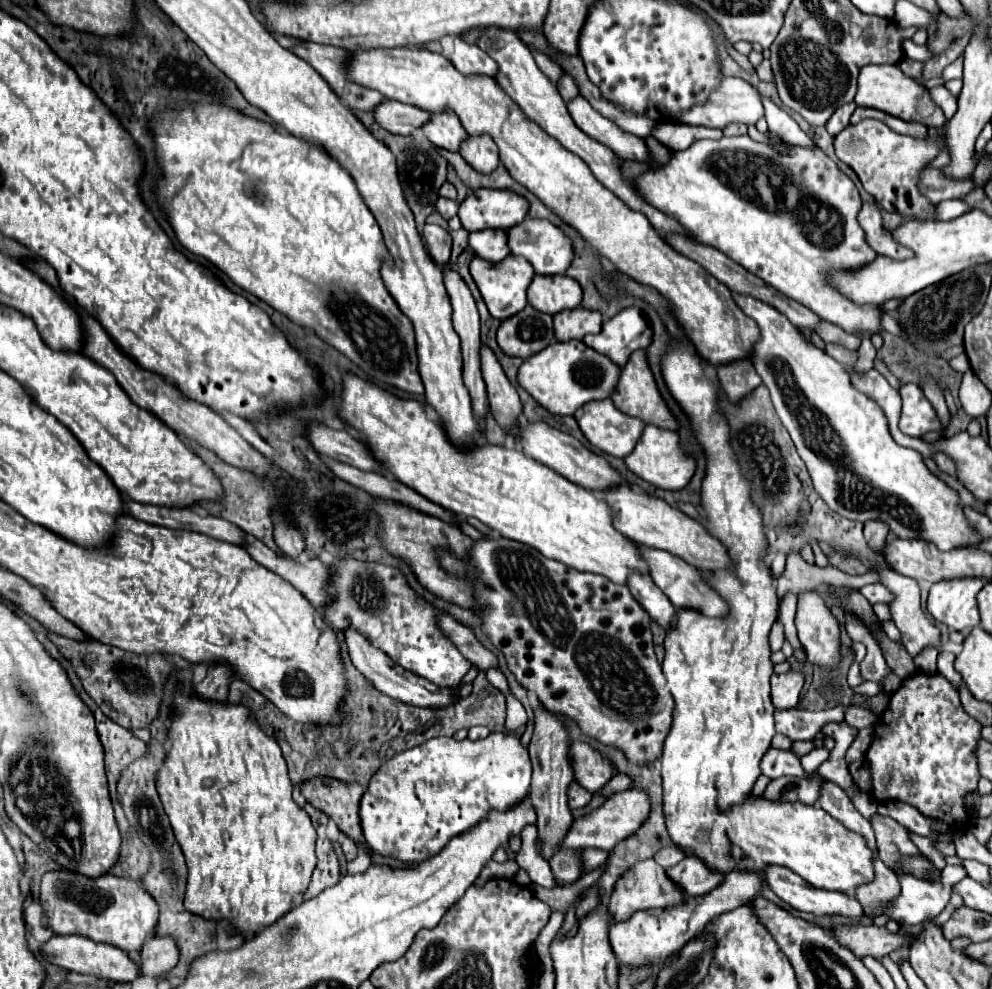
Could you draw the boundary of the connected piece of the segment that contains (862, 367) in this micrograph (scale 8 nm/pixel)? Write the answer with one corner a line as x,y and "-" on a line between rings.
870,337
862,339
862,345
858,349
858,363
856,363
856,371
868,371
872,369
872,361
876,357
876,349
870,341

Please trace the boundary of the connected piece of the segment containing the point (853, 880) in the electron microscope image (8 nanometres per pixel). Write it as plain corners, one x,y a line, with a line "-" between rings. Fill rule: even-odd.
748,797
742,805
726,811
722,819
726,819
732,845
748,853
758,867
762,867
762,863
788,867
812,887
842,893
854,891
874,879
876,857
866,839
840,825
840,821
820,807

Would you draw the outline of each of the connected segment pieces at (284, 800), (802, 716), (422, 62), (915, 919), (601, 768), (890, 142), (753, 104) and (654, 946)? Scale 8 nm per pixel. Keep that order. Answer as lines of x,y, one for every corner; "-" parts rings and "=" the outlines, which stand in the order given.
178,691
174,707
176,717
168,729
172,749
158,771
156,787
188,865
184,907
208,921
226,921
236,935
246,939
274,925
290,911
294,897
306,893
316,867
316,829
292,799
280,747
256,725
248,725
248,713
240,705
192,701
192,693
=
834,707
828,711
800,711
800,709
786,709
786,711
776,711
776,731
790,737
792,741
806,741
814,739
822,725
828,721
844,721
844,709
=
412,47
370,49
370,51
352,53
352,59
348,63
348,77
364,87
380,91
386,97
386,101
374,109
374,117
376,117
376,123
380,123
390,133
410,135
414,129
428,123
432,113
454,111
460,123
464,125
464,129
468,131
468,135
482,135
482,133
490,135
500,149
500,161
520,185
532,191
564,223
574,227
596,249
596,253
600,257
606,257
620,273
624,273
626,277
634,279
640,285
652,287
670,303
676,323
680,325
680,329
684,329
686,339
692,345
696,345
698,355
706,363
726,365
730,361
740,361
740,359
750,357
752,345
756,345
756,341
760,339
760,331
758,331
756,321
746,317
742,309
736,305
730,289
726,285
720,285
720,281
716,281
710,273
704,273
702,265
696,265
696,261
684,257
682,253
676,253
666,241
658,237
658,233
652,229
652,225
642,213
632,211
622,199
618,199
612,191
600,185
596,177
592,175
592,171
588,169
588,165
584,165
580,157
560,147
558,141
554,141
550,135
540,131
540,127
532,125
524,115
520,115
520,109
512,103
512,99
506,93
502,97
502,89
492,77
464,77
444,55
432,53
428,49
412,49
=
946,865
940,879
934,883
904,875
900,877
902,893
886,913
902,923
922,923
926,919
934,919
948,905
952,885
964,877
966,869
960,865
=
576,741
576,751
574,751
574,745
572,745
570,757
572,757
572,767
574,767
576,781
584,789
588,789
590,793
596,793
614,775
618,775
618,767
612,765
612,761
608,761
602,753
594,751
588,743
=
864,119
858,125
848,125
844,131
840,131
834,137
834,149
836,149
836,157
840,161
844,161
848,167
854,169
854,173
858,175
862,187
876,199
876,203
886,209
888,213
898,213
906,219
918,219
918,221
932,221
936,219
936,205
926,199
920,189
918,189
918,179
920,173
938,157
938,153
946,147
946,135
940,129
940,137
934,139
930,135
926,135
924,139
918,137
910,137
910,135
900,135
896,131
892,131
890,127
886,127
884,123
876,121
876,119
=
722,77
720,89
712,93
712,101
708,101
708,105
698,105
680,119
688,125
724,129
730,123
756,125
762,117
764,107
756,87
738,77
=
734,869
724,875
724,881
714,887
710,893
700,897
688,897
680,905
666,907
658,917
640,911
634,913
628,921
620,921
610,927
610,945
620,965
626,967
646,967
646,965
664,965
674,953
678,953
688,941
698,937
708,923
712,923
722,913
728,913
740,905
752,901
752,897
760,897
762,891
762,869
758,871
742,871

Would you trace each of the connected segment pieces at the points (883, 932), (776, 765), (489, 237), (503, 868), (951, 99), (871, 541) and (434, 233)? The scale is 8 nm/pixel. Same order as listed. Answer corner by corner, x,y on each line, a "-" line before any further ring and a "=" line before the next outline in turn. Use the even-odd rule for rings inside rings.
876,925
840,927
834,931
834,937
842,945
848,945
858,957
870,955
874,959
882,959
892,951
900,949
902,945
910,945
910,941
906,941
900,933
890,933
886,927
876,927
=
768,749
768,753
762,757
762,773
770,779
778,779
782,775
792,775
792,777
812,777
812,773
804,771
800,765
800,757
794,755
792,751
782,751
782,749
=
484,229
470,233
470,245
476,251
476,255
484,257
486,261
502,261
504,257
510,255
508,249
508,235
504,229
=
490,861
490,863
482,869
482,875
480,875
480,877
482,877
482,879
490,879
490,877
500,877
500,879
508,877
508,879
512,879
518,869
520,869
520,867
518,867
516,861
506,861
506,863
=
934,87
934,89
930,89
930,95
932,95
932,99
942,107
946,119
950,121
957,111
956,97
954,97
946,87
=
868,521
864,523
864,537
866,537
866,543
876,551
876,553
882,553
884,551
884,541
886,541
886,535
888,535
888,525
884,525
882,521
=
426,225
424,239
428,243
428,253
438,265
446,265
452,251
452,237
440,225

